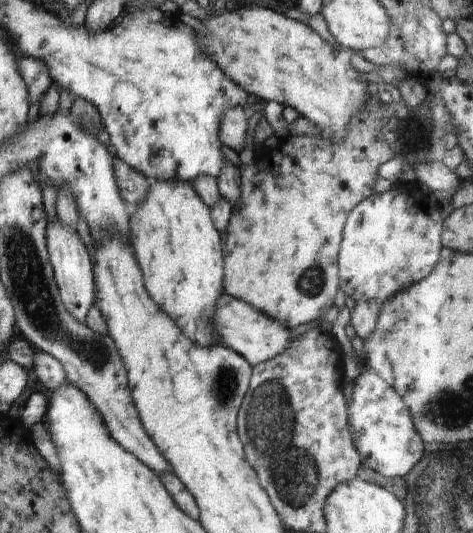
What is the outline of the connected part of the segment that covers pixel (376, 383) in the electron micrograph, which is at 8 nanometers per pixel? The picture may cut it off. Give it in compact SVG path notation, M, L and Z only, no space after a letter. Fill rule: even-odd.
M362 368L352 382L348 403L349 430L362 465L386 477L405 476L421 460L423 444L400 394L375 371Z

